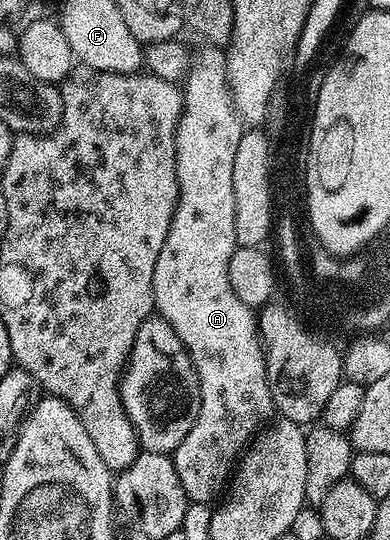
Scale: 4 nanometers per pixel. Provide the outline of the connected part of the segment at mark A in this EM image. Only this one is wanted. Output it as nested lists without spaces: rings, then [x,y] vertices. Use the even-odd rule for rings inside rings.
[[[207,45],[203,49],[199,55],[194,56],[181,89],[183,113],[175,132],[175,174],[179,202],[171,220],[169,235],[165,239],[165,247],[161,247],[161,255],[157,255],[157,267],[153,267],[153,299],[154,312],[167,321],[173,331],[177,331],[177,339],[181,339],[187,354],[193,359],[201,391],[197,419],[189,435],[181,439],[173,454],[177,479],[181,479],[181,487],[188,502],[211,503],[227,489],[237,462],[264,422],[272,416],[273,406],[267,378],[267,355],[263,339],[259,336],[256,310],[241,303],[241,299],[233,295],[233,283],[229,283],[229,259],[233,259],[233,251],[237,247],[233,155],[237,155],[237,143],[241,143],[245,125],[239,120],[231,98],[231,88],[228,87],[226,52],[220,46]]]

